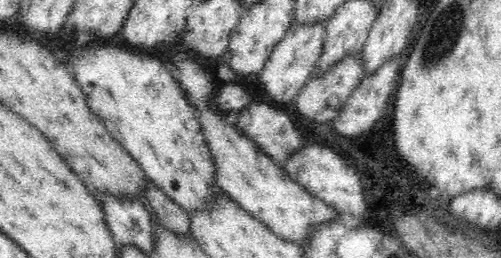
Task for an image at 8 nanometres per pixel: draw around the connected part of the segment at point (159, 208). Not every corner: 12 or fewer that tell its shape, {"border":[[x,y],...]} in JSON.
{"border":[[151,183],[148,199],[157,222],[176,235],[190,235],[190,216]]}

